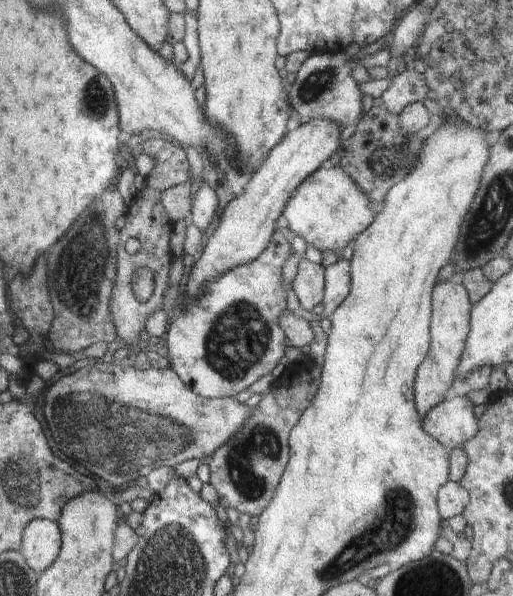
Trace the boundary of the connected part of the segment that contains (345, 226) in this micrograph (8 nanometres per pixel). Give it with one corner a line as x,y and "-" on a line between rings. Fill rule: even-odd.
341,165
330,169
322,166
317,172
306,177
290,197
284,217
288,221
290,231
302,238
306,247
311,246
321,252
330,250
339,253
369,228
379,208
370,203
370,197

